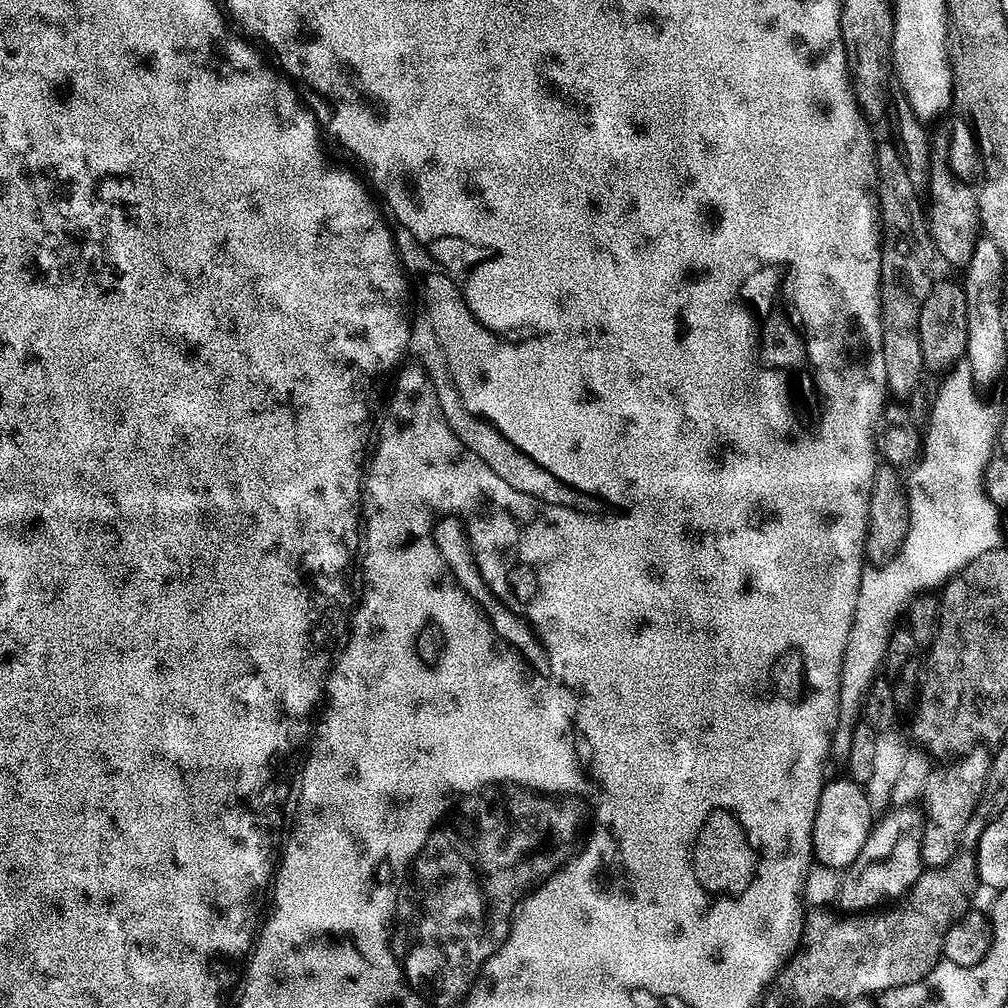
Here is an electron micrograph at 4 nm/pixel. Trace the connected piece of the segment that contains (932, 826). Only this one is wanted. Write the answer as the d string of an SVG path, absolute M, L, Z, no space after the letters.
M975 746L968 749L963 754L957 755L953 764L948 764L945 768L940 766L933 767L929 774L929 778L924 786L922 795L923 802L928 806L923 807L924 813L924 833L922 834L922 858L925 865L929 868L937 868L946 862L950 862L950 858L954 858L954 854L960 849L960 839L962 838L962 830L966 830L966 822L970 822L970 814L974 813L979 799L982 798L983 787L988 781L988 771L992 769L994 759L993 753L988 753L989 749L984 746Z

